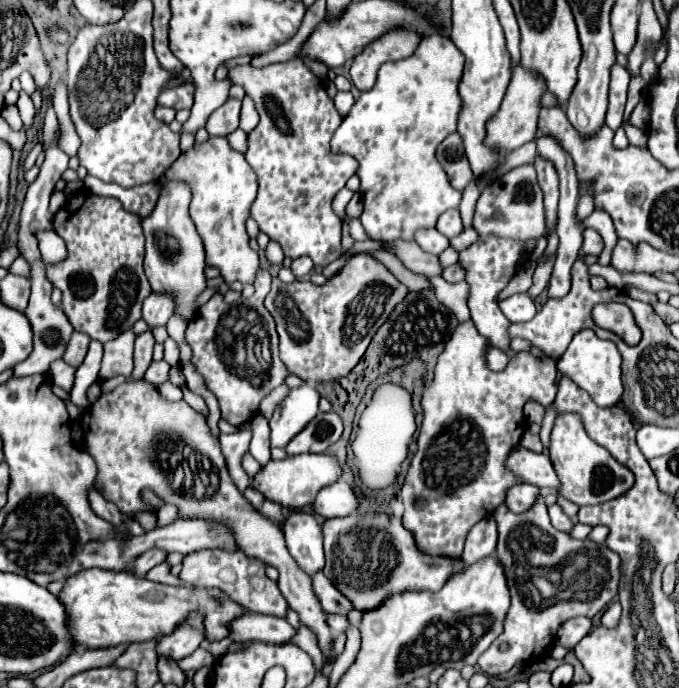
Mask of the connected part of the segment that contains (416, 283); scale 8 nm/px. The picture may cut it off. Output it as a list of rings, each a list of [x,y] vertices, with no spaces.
[[[383,250],[370,252],[370,254],[377,260],[380,260],[380,262],[382,262],[402,284],[406,284],[410,290],[424,290],[424,288],[430,288],[426,276],[410,272],[408,268],[404,268],[404,264],[400,264],[400,260],[396,260],[396,256],[392,256],[392,254],[388,254],[387,251]]]

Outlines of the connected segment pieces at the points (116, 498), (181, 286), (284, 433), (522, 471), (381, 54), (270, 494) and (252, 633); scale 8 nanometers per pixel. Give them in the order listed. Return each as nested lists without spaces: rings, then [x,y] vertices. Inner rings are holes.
[[[140,378],[124,382],[110,394],[96,400],[82,414],[82,430],[84,452],[88,452],[98,466],[96,488],[106,500],[112,500],[112,504],[130,518],[138,512],[156,514],[156,506],[140,500],[140,492],[144,488],[152,488],[164,504],[174,504],[178,514],[186,520],[224,520],[224,524],[232,528],[232,538],[240,552],[280,570],[278,588],[288,606],[298,612],[302,624],[316,632],[320,650],[326,656],[334,656],[330,650],[332,632],[312,590],[310,576],[304,576],[296,560],[292,560],[280,526],[272,524],[266,516],[260,516],[260,512],[256,512],[240,494],[228,474],[218,438],[212,436],[202,414],[190,408],[184,400],[166,400],[154,384]]]
[[[180,182],[164,184],[160,192],[160,200],[152,212],[152,216],[142,220],[144,236],[146,236],[146,258],[144,270],[156,294],[170,294],[178,314],[182,320],[190,322],[192,316],[198,312],[198,296],[206,290],[206,262],[204,262],[204,246],[202,238],[196,232],[194,222],[188,216],[190,204],[190,188]]]
[[[302,384],[300,388],[292,388],[290,396],[276,408],[270,418],[270,444],[284,448],[292,436],[302,432],[318,414],[320,394],[314,386]]]
[[[514,448],[510,452],[508,466],[514,474],[518,474],[528,484],[536,484],[548,490],[560,490],[560,480],[556,476],[556,470],[544,452],[536,454],[532,450]]]
[[[388,32],[388,36],[382,36],[380,40],[372,42],[364,48],[362,54],[358,54],[352,62],[350,76],[354,86],[364,92],[370,90],[376,84],[378,68],[388,60],[402,60],[414,54],[414,50],[420,44],[420,36],[414,32]]]
[[[324,452],[324,454],[298,454],[298,456],[286,456],[284,460],[270,460],[252,480],[252,486],[260,490],[266,498],[282,504],[284,508],[302,508],[312,506],[312,500],[316,500],[316,492],[320,488],[334,484],[336,480],[342,480],[344,470],[336,456]]]
[[[248,612],[246,616],[234,620],[230,624],[230,630],[232,630],[230,638],[234,642],[258,640],[270,644],[284,644],[296,636],[296,630],[286,622],[286,618],[254,614],[254,612]]]

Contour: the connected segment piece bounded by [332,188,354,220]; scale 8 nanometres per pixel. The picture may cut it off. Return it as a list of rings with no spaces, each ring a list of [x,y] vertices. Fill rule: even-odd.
[[[344,188],[344,190],[340,190],[340,192],[336,194],[336,198],[334,198],[332,208],[334,208],[334,212],[338,214],[340,220],[344,220],[344,216],[346,216],[346,206],[348,206],[348,202],[352,200],[352,194],[354,194],[354,192],[350,192],[348,188]]]

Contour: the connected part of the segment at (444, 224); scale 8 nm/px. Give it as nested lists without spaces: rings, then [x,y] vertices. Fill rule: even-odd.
[[[454,208],[454,210],[446,210],[440,218],[438,218],[438,224],[436,228],[446,236],[446,238],[454,238],[458,236],[464,226],[462,226],[462,220],[460,220],[460,212]]]

